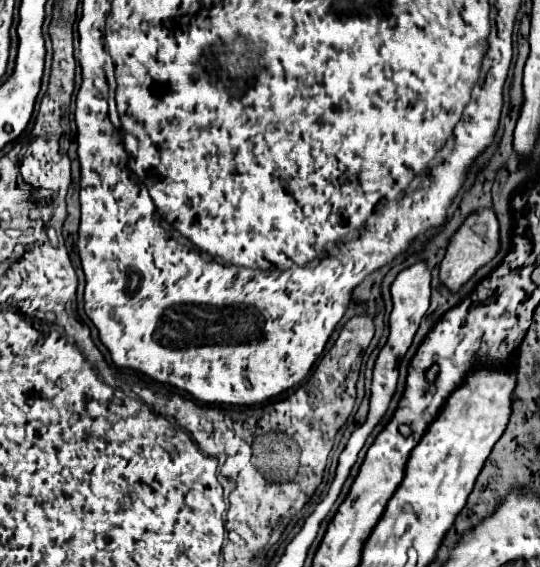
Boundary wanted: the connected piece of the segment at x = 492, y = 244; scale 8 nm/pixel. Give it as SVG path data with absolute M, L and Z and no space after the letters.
M489 208L475 210L465 218L463 226L449 240L449 246L439 270L441 282L451 290L459 290L461 284L465 284L485 262L489 262L497 254L497 250L499 250L499 222L495 218L495 212Z

